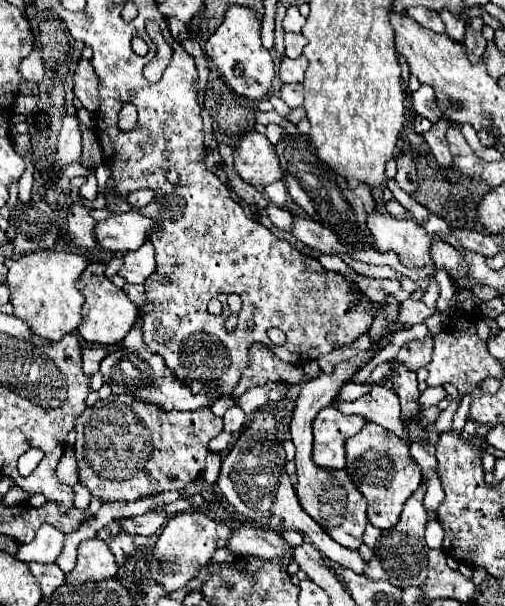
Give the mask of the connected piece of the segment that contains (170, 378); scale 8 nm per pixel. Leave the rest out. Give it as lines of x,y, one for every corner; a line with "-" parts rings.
139,316
135,326
123,338
123,342
119,342
115,346
115,350
109,352
105,356
105,360
101,362
99,370
103,374
103,380
111,386
111,390
115,394
131,394
139,400
159,404
163,410
191,410
193,412
193,410
199,410
199,408
211,408
211,404
219,396
209,392
209,388
203,388
203,392
193,394
191,388
187,384
183,384
183,380
179,380
165,366
165,362
159,354
147,352
147,346
143,344
143,334
141,334
141,322
143,322
143,316

